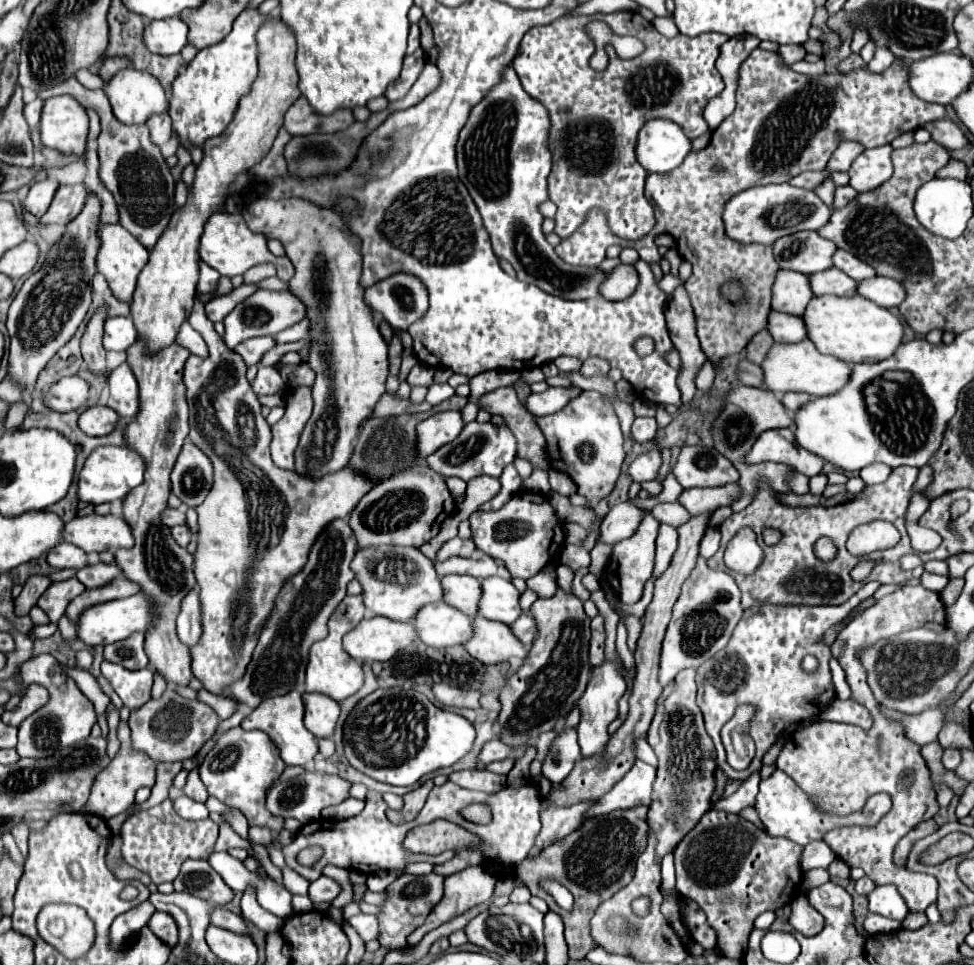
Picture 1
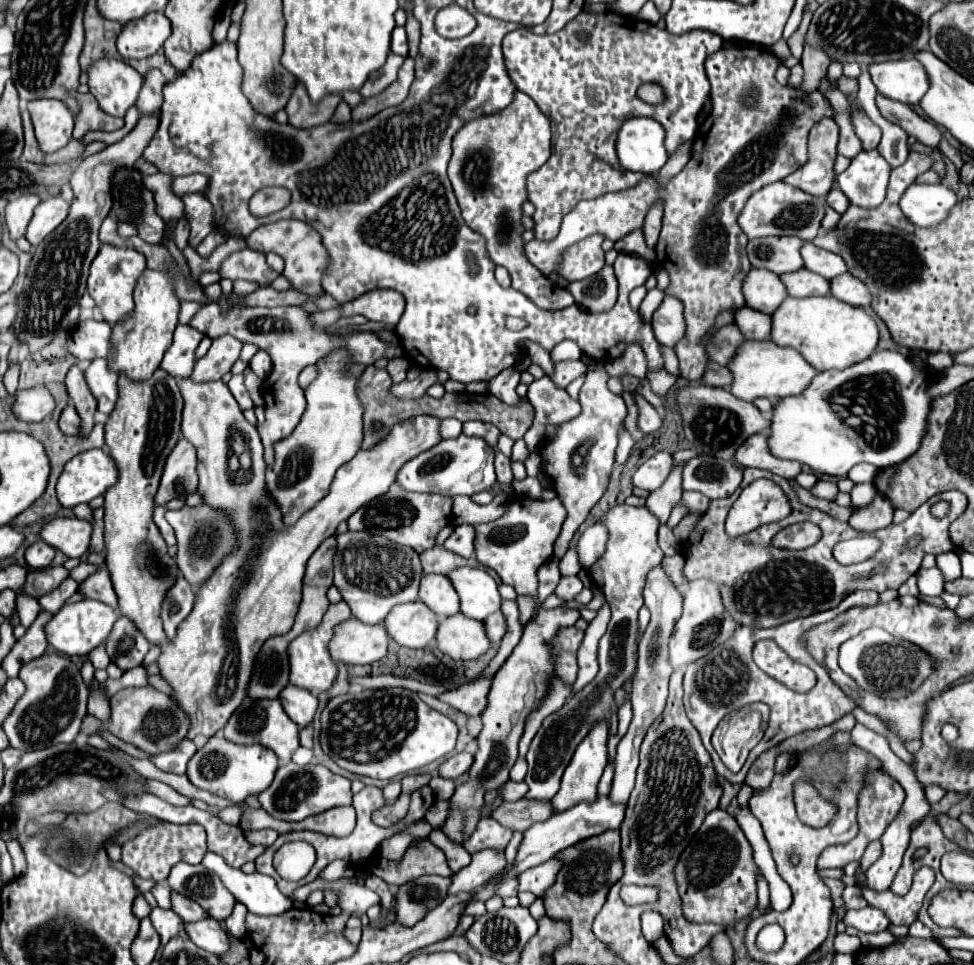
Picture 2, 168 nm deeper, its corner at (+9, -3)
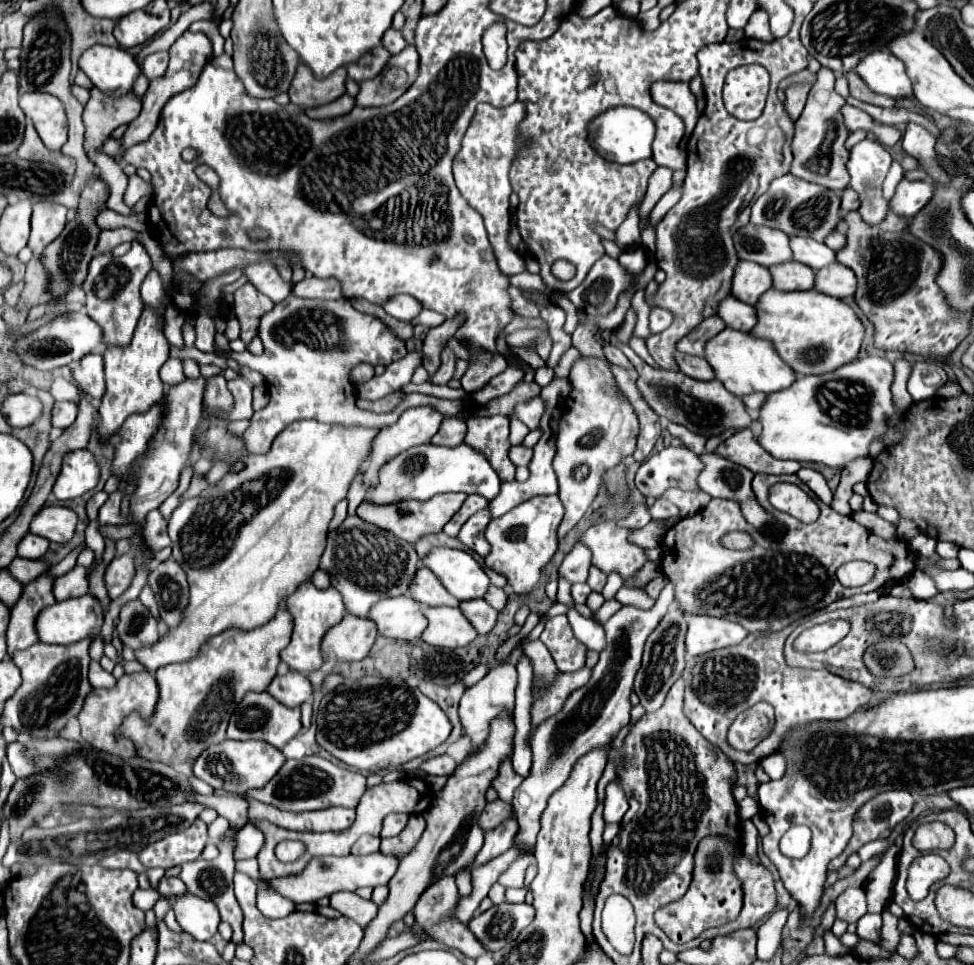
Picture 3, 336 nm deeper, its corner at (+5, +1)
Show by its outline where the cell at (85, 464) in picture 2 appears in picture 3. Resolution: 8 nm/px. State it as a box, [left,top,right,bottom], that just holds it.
[53,450,99,500]

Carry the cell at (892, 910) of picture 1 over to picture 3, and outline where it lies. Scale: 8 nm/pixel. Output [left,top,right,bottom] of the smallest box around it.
[857,914,883,942]

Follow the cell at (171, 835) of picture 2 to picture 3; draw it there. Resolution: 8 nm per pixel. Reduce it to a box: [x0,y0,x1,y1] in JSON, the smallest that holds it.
[137,820,207,868]

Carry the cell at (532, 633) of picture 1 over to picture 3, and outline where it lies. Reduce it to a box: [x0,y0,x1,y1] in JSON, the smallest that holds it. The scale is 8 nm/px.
[461,600,497,634]

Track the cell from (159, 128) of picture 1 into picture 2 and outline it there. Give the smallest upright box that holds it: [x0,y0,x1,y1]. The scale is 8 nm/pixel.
[137,68,165,116]

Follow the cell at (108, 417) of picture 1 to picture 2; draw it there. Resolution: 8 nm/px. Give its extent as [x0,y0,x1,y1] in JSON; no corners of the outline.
[59,404,79,436]

